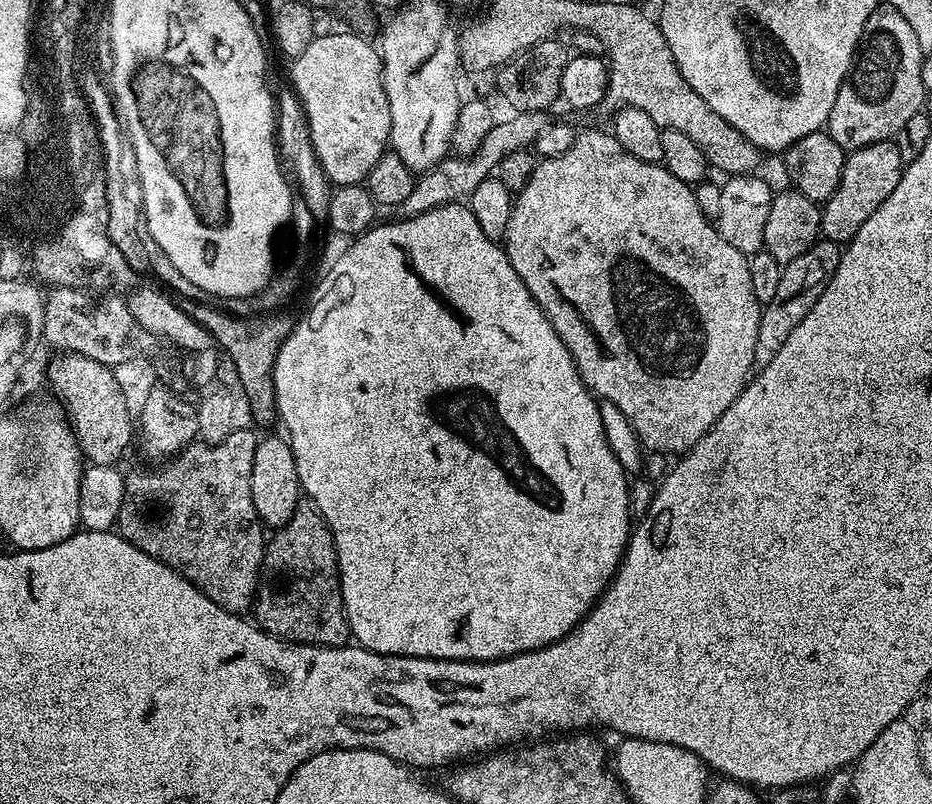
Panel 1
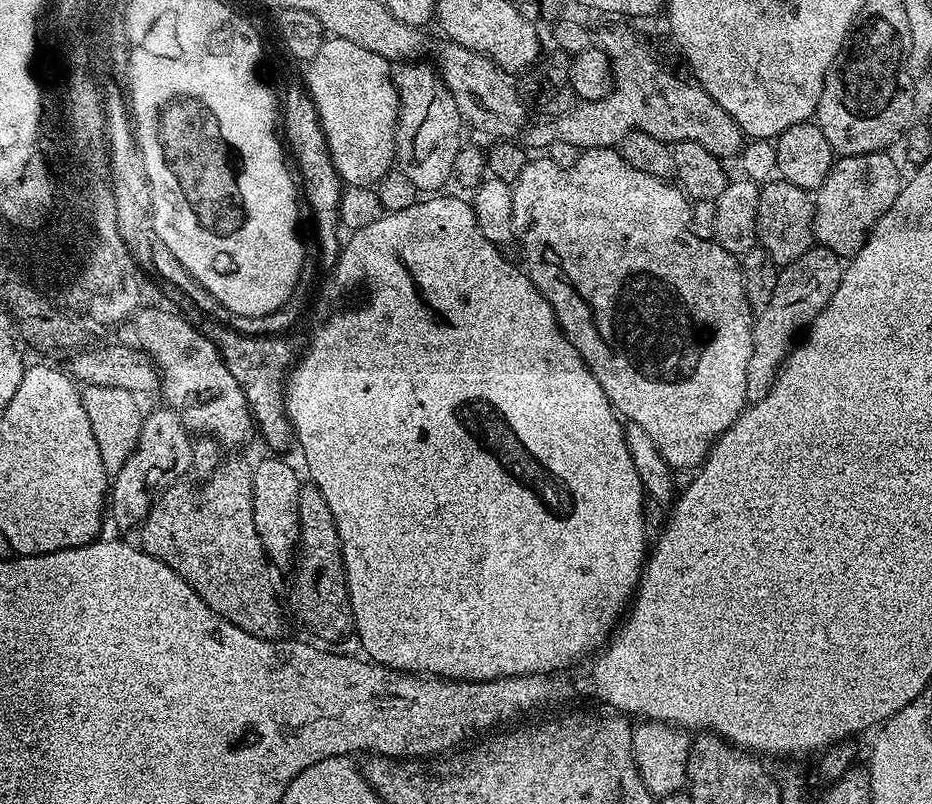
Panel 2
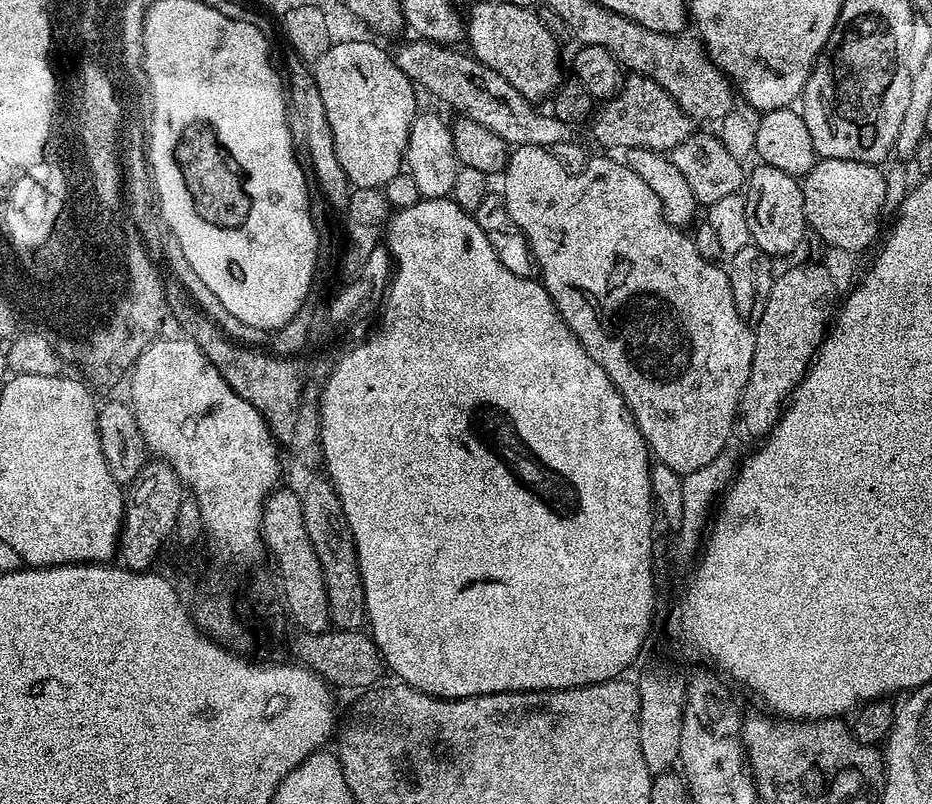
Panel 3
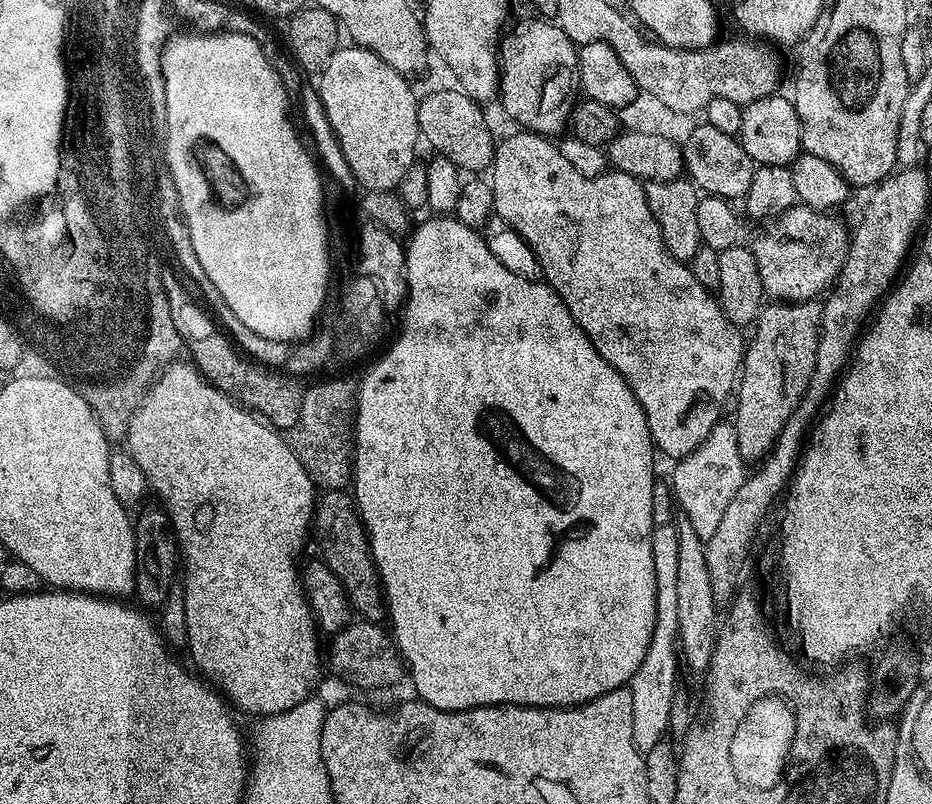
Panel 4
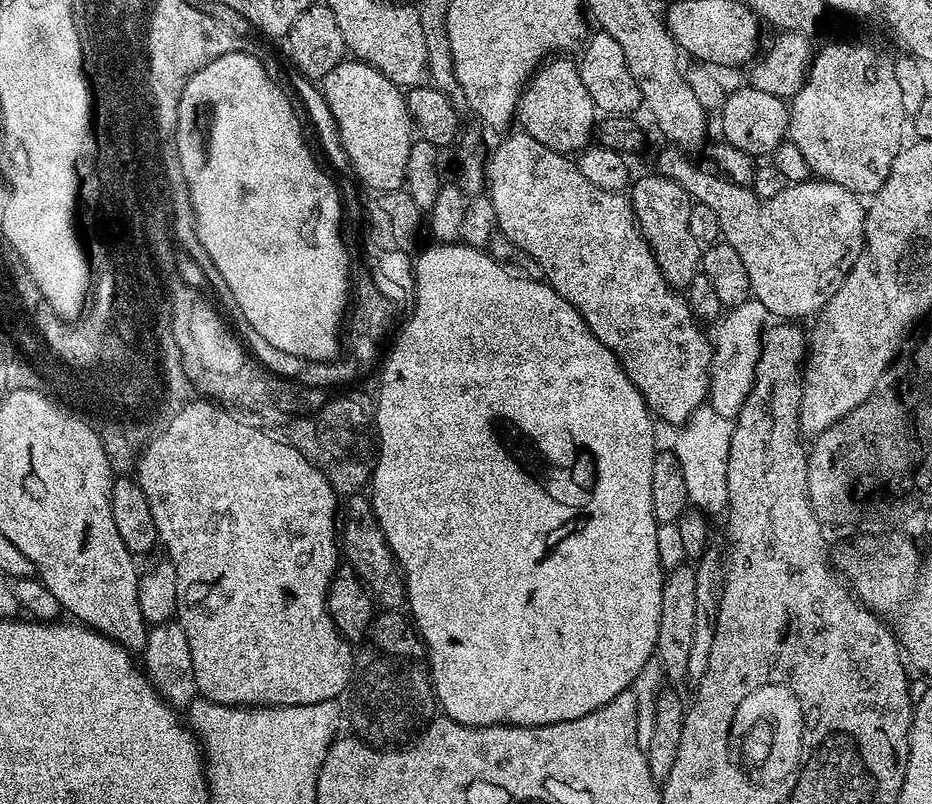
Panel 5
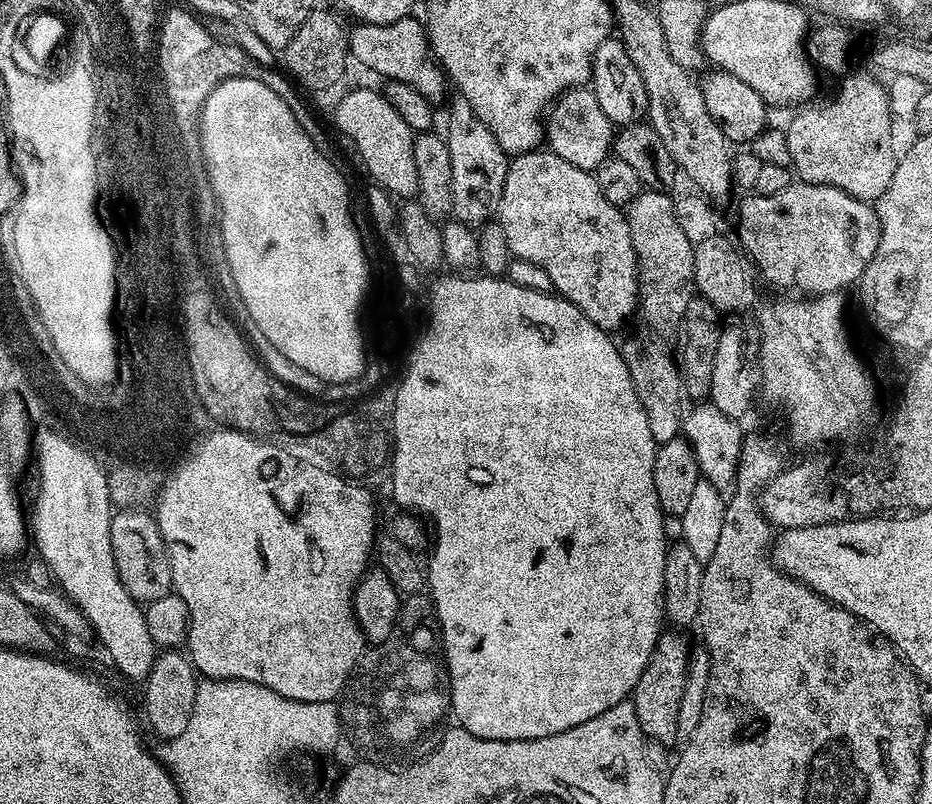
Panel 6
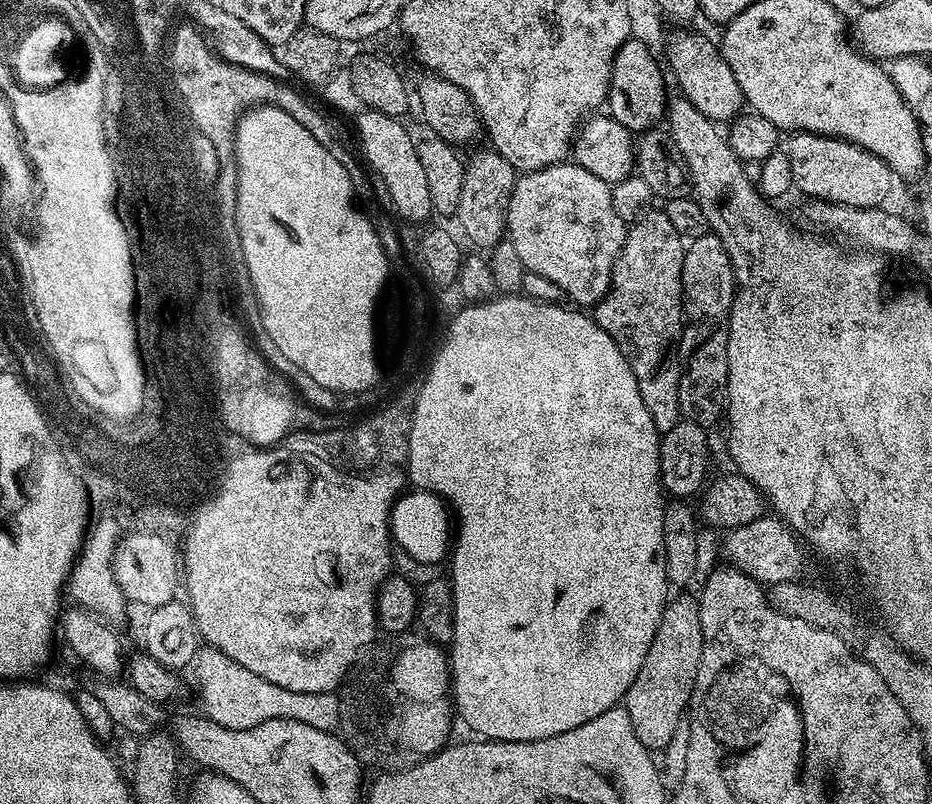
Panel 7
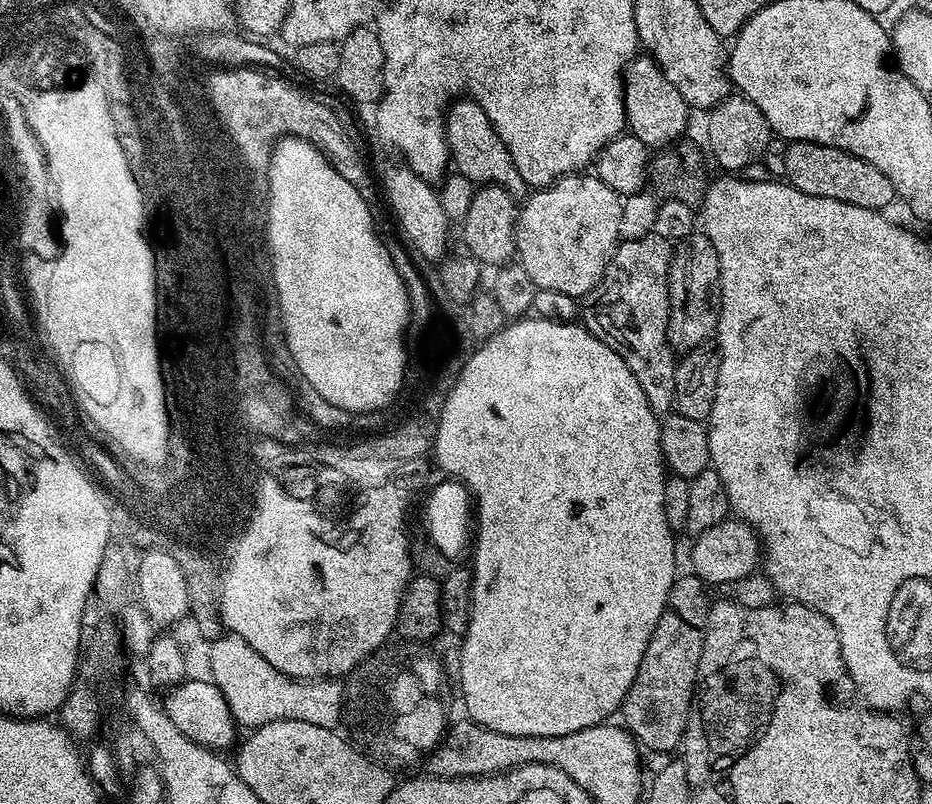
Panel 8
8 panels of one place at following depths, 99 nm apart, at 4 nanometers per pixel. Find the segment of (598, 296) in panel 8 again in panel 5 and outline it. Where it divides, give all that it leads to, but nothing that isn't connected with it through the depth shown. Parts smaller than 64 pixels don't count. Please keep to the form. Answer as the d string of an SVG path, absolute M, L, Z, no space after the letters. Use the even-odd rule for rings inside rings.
M659 174L651 175L637 175L630 185L636 225L656 256L668 283L677 290L684 290L702 272L702 245L696 241L694 234L690 234L690 210L694 201L678 182Z

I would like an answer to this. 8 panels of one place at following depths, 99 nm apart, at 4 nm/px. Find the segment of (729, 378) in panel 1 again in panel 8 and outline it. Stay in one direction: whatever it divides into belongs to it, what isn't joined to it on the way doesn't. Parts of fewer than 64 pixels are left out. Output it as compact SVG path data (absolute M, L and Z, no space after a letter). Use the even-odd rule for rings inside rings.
M588 174L561 176L559 180L554 181L553 184L549 184L547 188L533 191L519 205L516 217L515 255L518 257L518 263L526 270L526 274L530 274L530 282L534 282L534 286L538 290L558 290L558 294L570 294L577 298L583 298L590 290L594 290L594 286L600 281L602 274L606 270L606 266L611 262L614 253L616 253L616 245L621 241L620 231L618 230L618 218L622 218L621 196L614 190L610 190L610 186L606 186L606 182L602 182L599 176L595 174L584 175Z

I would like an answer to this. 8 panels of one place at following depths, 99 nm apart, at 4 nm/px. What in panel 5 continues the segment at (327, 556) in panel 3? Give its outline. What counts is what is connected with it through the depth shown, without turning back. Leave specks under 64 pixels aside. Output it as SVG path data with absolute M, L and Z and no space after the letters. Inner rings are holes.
M349 495L343 501L342 527L338 532L338 544L346 563L360 569L361 575L372 584L373 591L380 596L384 604L399 604L400 583L404 580L404 573L401 572L400 563L394 558L394 554L382 534L382 526L374 514L371 499L367 495Z

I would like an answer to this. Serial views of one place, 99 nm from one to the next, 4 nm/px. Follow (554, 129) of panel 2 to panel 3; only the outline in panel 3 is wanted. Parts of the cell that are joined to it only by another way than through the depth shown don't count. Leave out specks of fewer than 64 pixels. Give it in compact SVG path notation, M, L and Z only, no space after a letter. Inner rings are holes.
M635 74L629 75L625 79L620 91L612 99L603 101L602 106L595 109L594 115L590 120L591 124L592 136L604 147L601 148L604 150L612 150L608 148L620 148L619 150L649 148L655 152L668 154L671 153L674 146L678 146L678 142L685 140L694 131L692 117L682 111L674 97L666 94L666 90L662 90L662 86L658 86L658 82Z

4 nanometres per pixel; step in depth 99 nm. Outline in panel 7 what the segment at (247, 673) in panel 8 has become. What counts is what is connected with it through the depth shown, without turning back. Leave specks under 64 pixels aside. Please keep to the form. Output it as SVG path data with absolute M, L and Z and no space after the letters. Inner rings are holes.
M200 646L190 672L196 675L196 688L200 691L200 704L204 707L203 715L223 727L242 731L270 719L296 719L326 732L332 732L339 725L335 695L323 692L302 694L274 686L274 682L266 682L266 678L249 676L246 666L226 658L226 654L217 648ZM248 684L253 688L252 696L244 696L248 692Z

